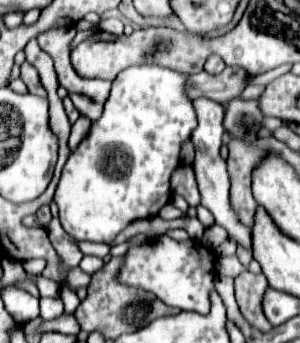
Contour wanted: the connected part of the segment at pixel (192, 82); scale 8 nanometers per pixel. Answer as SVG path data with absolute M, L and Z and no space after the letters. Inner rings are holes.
M227 67L219 75L207 75L203 71L203 73L189 77L187 97L189 99L207 97L217 103L225 103L227 99L235 99L237 95L241 95L241 91L247 87L247 81L253 77L255 75L251 75L249 71L243 71L239 67Z

